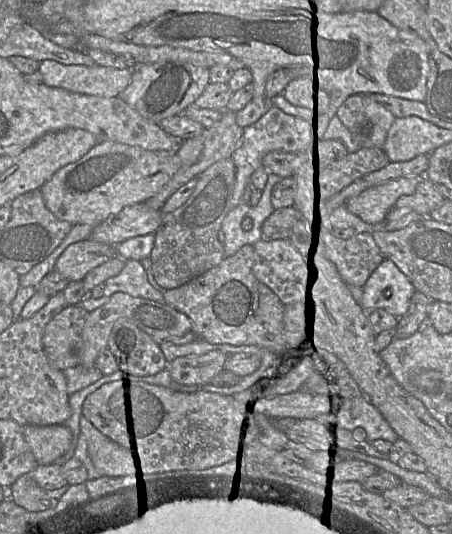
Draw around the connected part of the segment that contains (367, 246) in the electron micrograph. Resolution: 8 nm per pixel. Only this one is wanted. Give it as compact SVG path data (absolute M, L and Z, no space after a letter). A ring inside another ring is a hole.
M330 227L329 255L342 280L348 286L363 287L370 275L385 259L372 232L357 232L349 239L332 235Z

